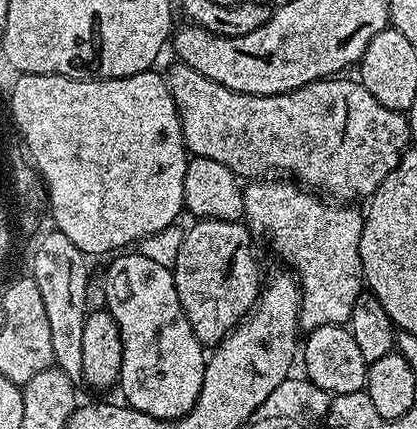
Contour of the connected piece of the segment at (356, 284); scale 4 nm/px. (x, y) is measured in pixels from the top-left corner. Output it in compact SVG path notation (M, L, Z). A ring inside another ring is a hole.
M279 176L251 180L243 186L243 218L252 239L271 242L272 252L297 275L299 325L304 331L344 325L357 296L364 293L359 251L364 215L355 208L351 204L336 204Z

